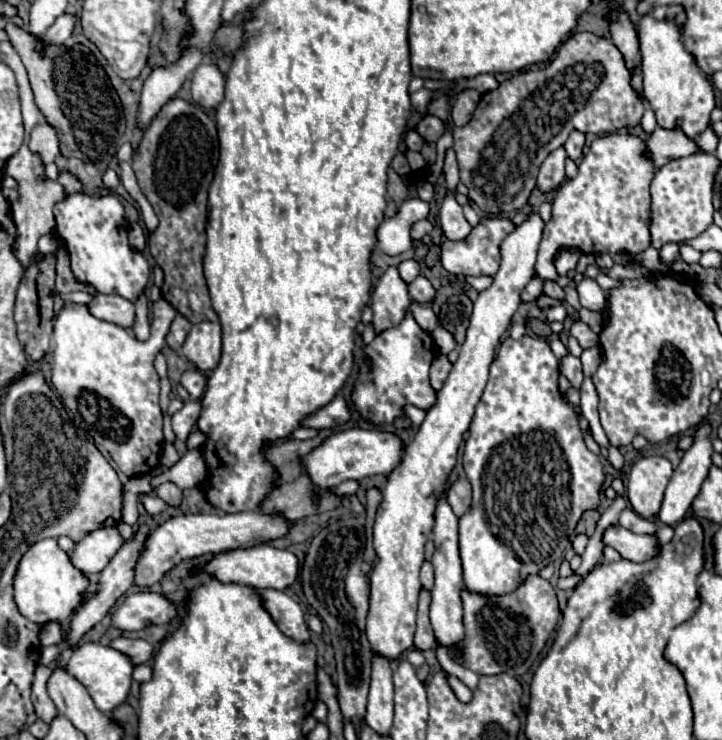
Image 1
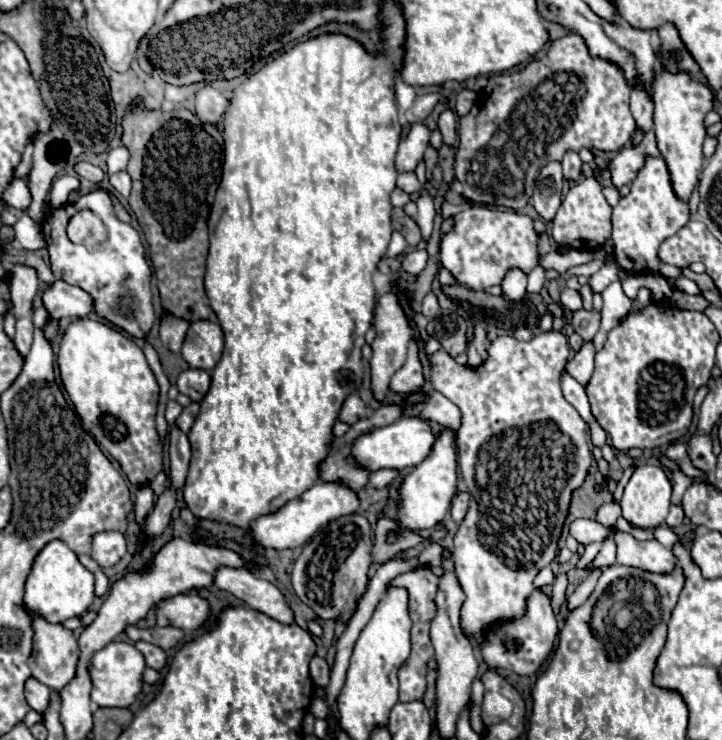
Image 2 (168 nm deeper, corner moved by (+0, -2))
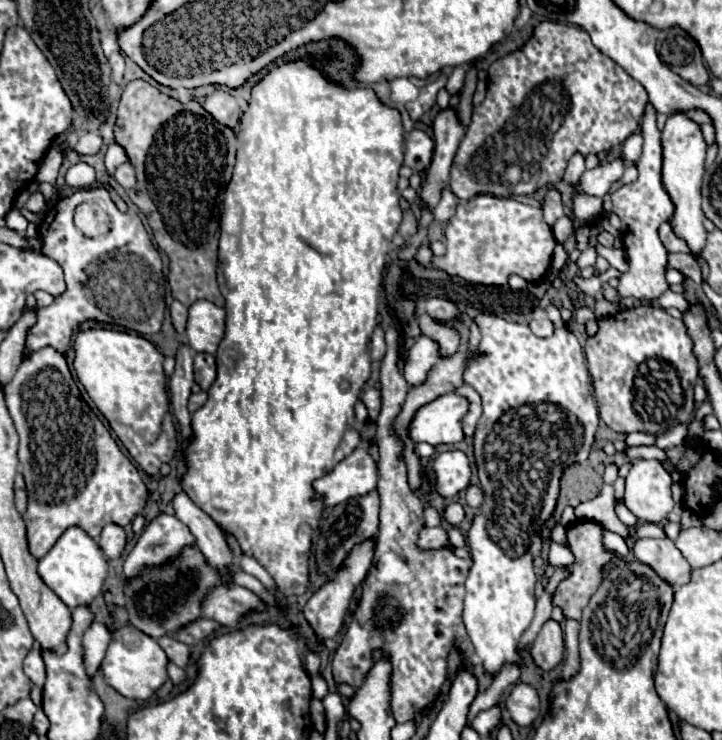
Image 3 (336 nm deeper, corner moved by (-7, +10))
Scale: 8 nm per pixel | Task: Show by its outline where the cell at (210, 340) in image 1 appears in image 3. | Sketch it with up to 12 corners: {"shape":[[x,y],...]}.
{"shape":[[198,300],[188,314],[188,344],[216,354],[226,310]]}

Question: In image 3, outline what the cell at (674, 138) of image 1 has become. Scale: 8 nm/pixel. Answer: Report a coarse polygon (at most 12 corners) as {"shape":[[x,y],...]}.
{"shape":[[624,158],[586,170],[576,190],[606,196],[624,174]]}

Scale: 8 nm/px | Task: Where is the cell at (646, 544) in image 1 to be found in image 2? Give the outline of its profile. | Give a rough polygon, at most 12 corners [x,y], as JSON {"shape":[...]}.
{"shape":[[617,532],[617,564],[669,574],[677,556],[657,540]]}

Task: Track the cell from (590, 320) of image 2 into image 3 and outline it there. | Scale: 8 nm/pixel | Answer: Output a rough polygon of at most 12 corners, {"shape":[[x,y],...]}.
{"shape":[[644,110],[638,180],[612,194],[630,270],[620,298],[668,290],[668,250],[658,236],[674,216],[662,184],[662,144]]}

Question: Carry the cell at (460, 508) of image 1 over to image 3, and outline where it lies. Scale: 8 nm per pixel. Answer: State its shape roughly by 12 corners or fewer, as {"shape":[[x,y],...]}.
{"shape":[[480,486],[466,488],[466,502],[472,508],[482,504]]}

